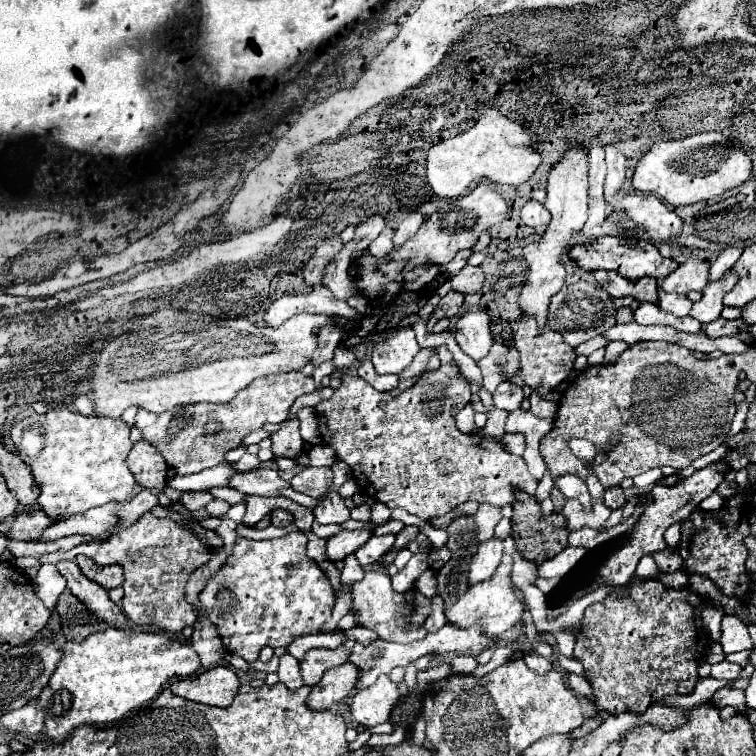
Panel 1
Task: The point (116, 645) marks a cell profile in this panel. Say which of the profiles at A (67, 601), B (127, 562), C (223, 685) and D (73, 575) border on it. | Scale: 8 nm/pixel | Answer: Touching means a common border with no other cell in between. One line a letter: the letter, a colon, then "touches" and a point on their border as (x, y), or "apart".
A: touches (85, 637)
B: touches (157, 630)
C: touches (184, 678)
D: touches (119, 627)

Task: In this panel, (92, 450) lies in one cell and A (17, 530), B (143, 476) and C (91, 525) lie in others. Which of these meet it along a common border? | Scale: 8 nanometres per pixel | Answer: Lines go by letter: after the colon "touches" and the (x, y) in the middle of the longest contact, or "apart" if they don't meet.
A: touches (45, 513)
B: touches (128, 466)
C: touches (90, 508)

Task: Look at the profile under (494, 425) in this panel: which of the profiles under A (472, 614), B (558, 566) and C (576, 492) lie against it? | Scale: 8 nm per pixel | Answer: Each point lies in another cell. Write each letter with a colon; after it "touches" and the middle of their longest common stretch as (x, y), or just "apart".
A: apart
B: apart
C: apart

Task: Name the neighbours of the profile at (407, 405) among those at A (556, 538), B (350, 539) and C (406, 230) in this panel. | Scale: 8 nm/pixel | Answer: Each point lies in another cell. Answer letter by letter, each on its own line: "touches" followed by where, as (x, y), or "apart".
A: touches (521, 492)
B: apart
C: apart

